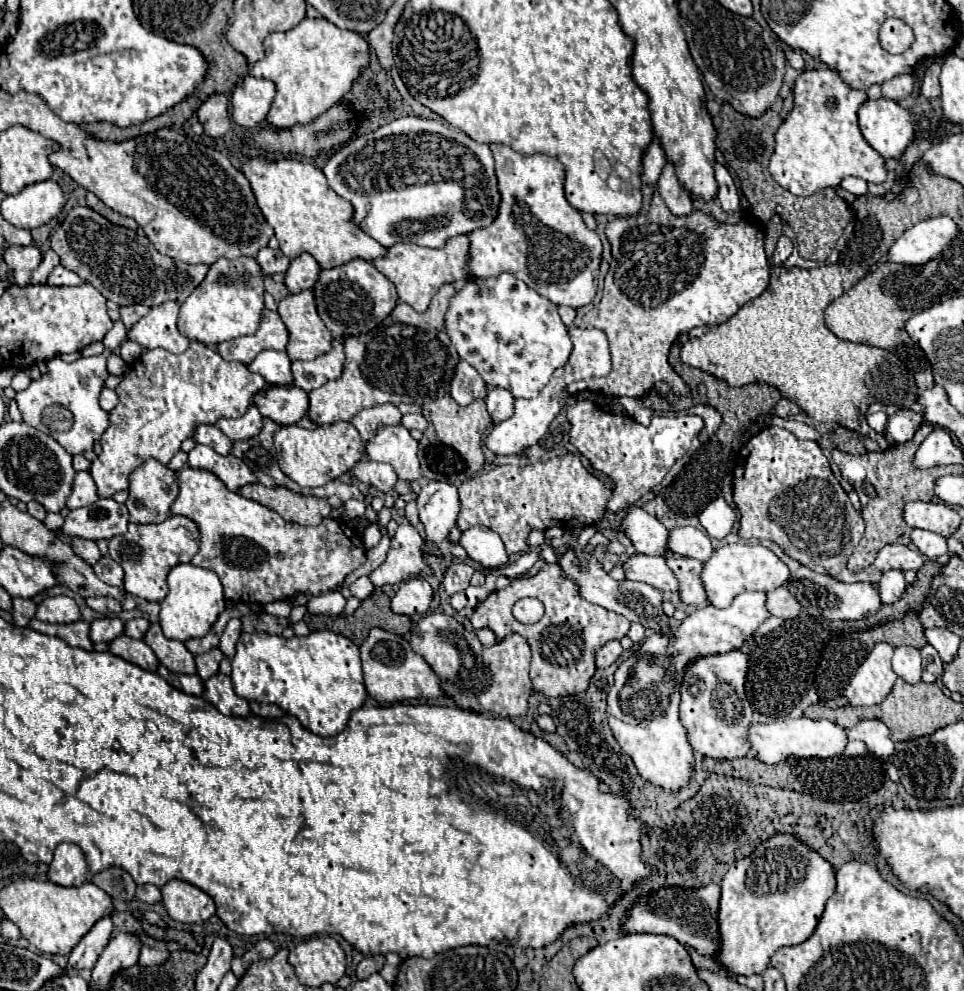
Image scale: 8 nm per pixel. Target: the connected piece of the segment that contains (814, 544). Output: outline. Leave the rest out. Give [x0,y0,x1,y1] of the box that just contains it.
[733,425,923,583]

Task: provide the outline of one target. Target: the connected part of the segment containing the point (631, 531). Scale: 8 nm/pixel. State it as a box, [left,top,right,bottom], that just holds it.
[623,507,667,555]

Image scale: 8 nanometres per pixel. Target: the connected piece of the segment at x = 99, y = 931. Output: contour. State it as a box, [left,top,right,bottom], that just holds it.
[69,915,113,971]

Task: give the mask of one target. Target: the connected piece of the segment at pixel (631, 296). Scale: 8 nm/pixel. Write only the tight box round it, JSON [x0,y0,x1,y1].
[567,191,769,397]

